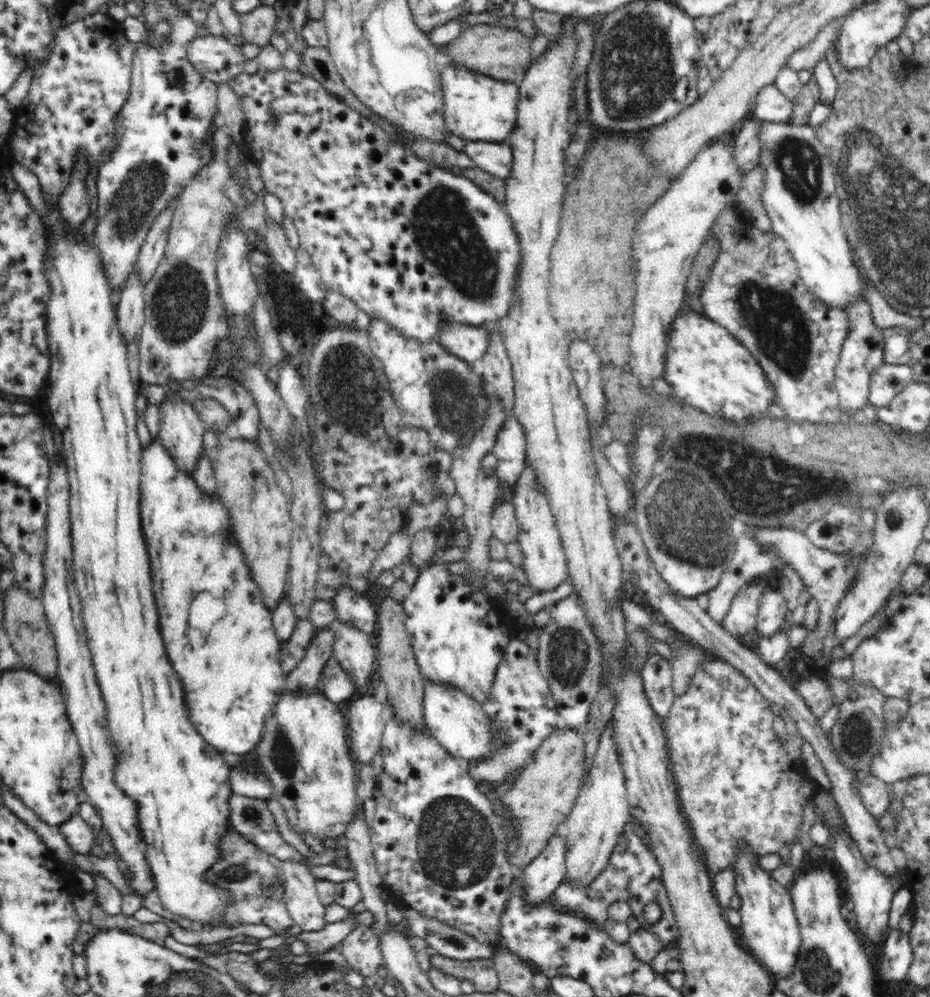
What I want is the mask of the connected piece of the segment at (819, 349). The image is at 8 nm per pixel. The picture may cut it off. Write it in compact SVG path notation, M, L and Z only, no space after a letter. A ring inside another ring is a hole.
M734 205L725 209L726 214L724 216L722 213L718 214L715 226L711 228L708 237L718 241L719 252L709 276L710 280L707 280L699 296L704 308L703 314L710 320L718 322L720 326L726 326L726 330L730 330L730 334L734 334L738 342L742 342L749 350L752 357L760 364L764 375L769 378L776 393L776 403L784 410L789 420L838 424L840 415L844 411L839 406L833 382L840 351L849 329L849 318L844 310L826 305L804 285L790 250L782 238L773 231L760 231L754 226L744 226L742 217ZM724 220L730 222L738 220L738 224L736 226L728 224L728 230L724 232L724 226L720 226Z

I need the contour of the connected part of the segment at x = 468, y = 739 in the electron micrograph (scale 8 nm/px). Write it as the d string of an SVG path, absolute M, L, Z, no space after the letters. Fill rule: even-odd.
M424 680L423 706L425 725L431 736L452 756L468 764L490 758L495 750L495 738L491 730L491 718L483 710L483 704L466 696L460 689Z

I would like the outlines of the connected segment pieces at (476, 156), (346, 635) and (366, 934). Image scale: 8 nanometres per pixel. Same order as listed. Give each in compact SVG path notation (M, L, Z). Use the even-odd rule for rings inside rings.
M466 141L462 152L466 153L474 166L506 179L512 170L512 147L507 142Z
M337 624L333 656L354 683L354 690L364 687L370 674L376 670L377 649L366 633L350 624Z
M358 924L354 930L350 930L350 934L342 940L340 951L347 960L347 965L363 978L376 976L378 966L383 964L378 937L369 926L363 924Z

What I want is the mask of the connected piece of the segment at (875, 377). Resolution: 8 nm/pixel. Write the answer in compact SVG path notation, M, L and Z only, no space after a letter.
M882 364L871 376L869 402L887 407L890 401L912 381L913 368L907 365Z

